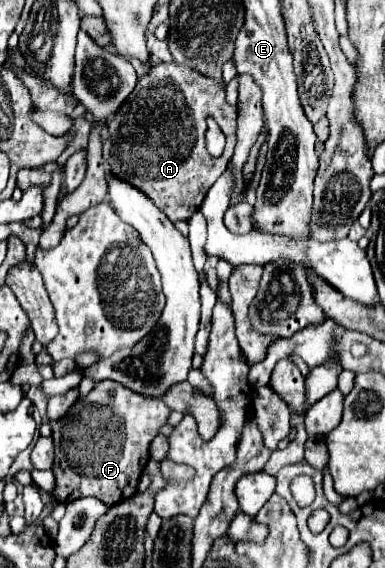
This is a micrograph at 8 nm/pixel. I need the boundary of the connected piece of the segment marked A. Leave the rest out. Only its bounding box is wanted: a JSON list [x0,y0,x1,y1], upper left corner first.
[103,62,237,222]

